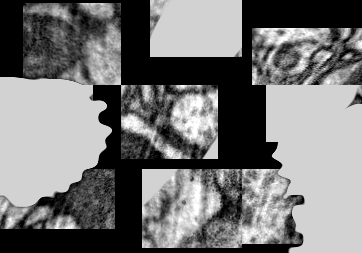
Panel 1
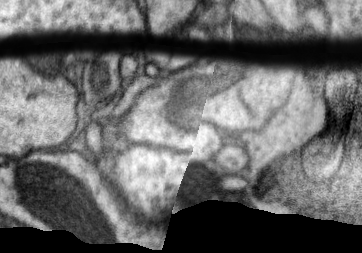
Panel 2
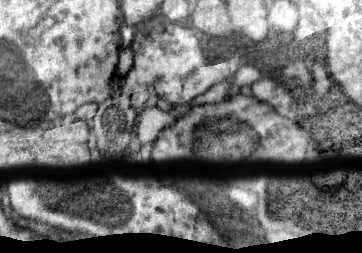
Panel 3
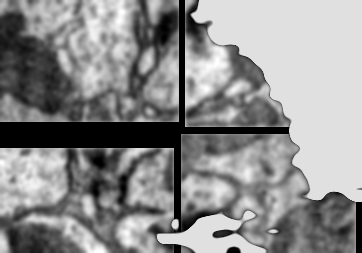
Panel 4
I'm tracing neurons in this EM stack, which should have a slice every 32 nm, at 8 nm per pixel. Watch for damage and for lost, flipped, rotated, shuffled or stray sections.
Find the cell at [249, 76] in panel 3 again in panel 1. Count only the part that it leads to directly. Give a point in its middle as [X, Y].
[41, 214]

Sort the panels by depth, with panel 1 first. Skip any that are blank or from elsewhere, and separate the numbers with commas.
1, 2, 4, 3

